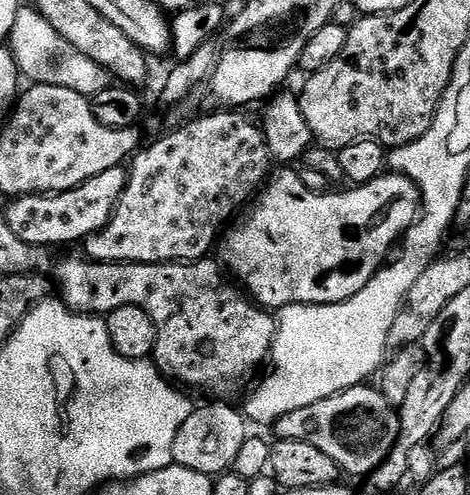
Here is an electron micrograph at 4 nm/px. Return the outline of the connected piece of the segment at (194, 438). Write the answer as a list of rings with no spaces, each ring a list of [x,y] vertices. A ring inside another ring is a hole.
[[[226,402],[211,403],[213,404],[194,408],[185,424],[178,430],[172,462],[178,467],[217,477],[234,466],[238,453],[241,453],[242,446],[249,438],[249,423],[240,410],[238,412],[235,408],[223,404]]]

